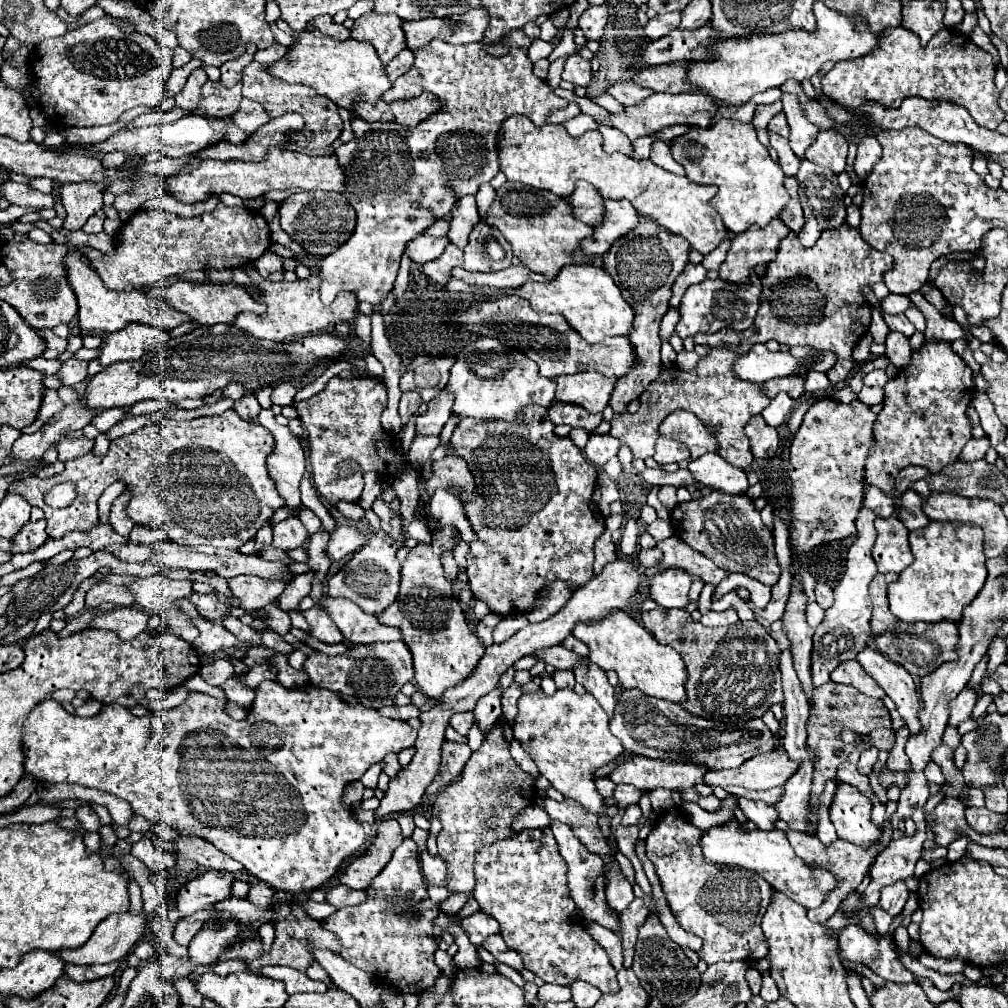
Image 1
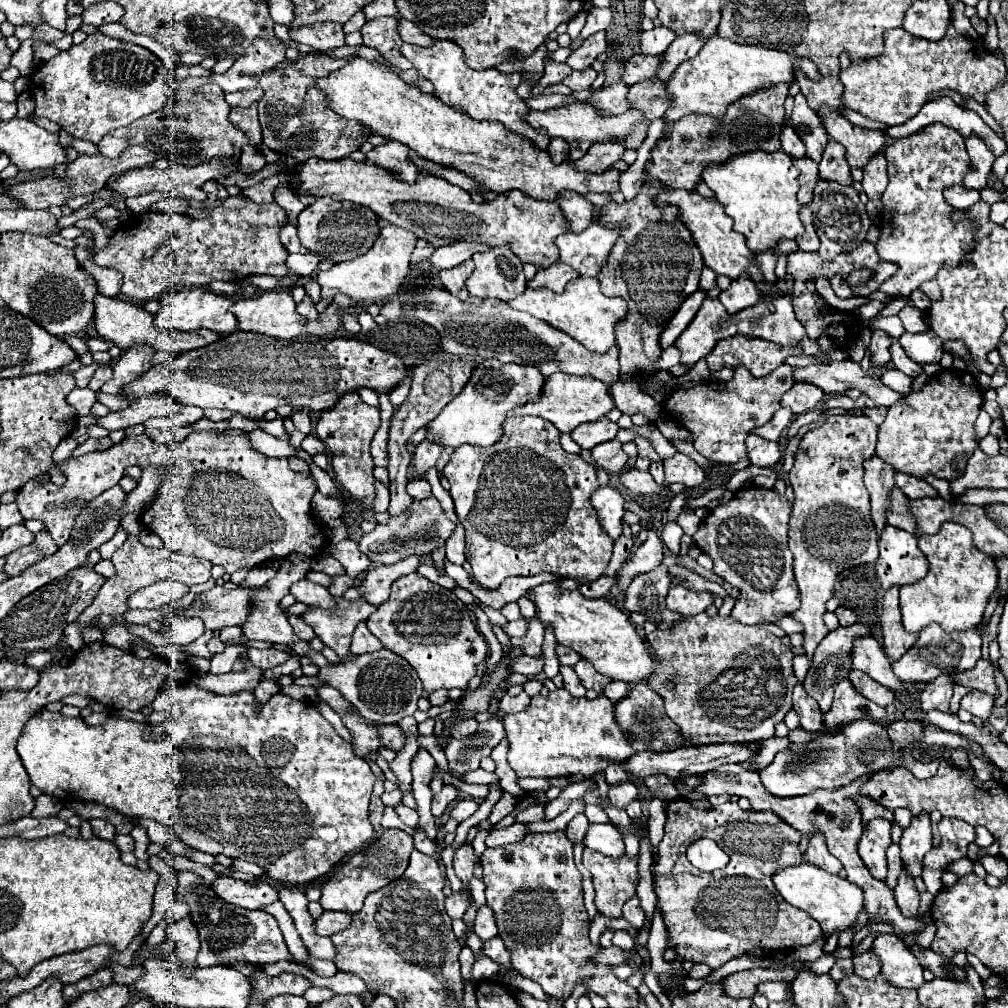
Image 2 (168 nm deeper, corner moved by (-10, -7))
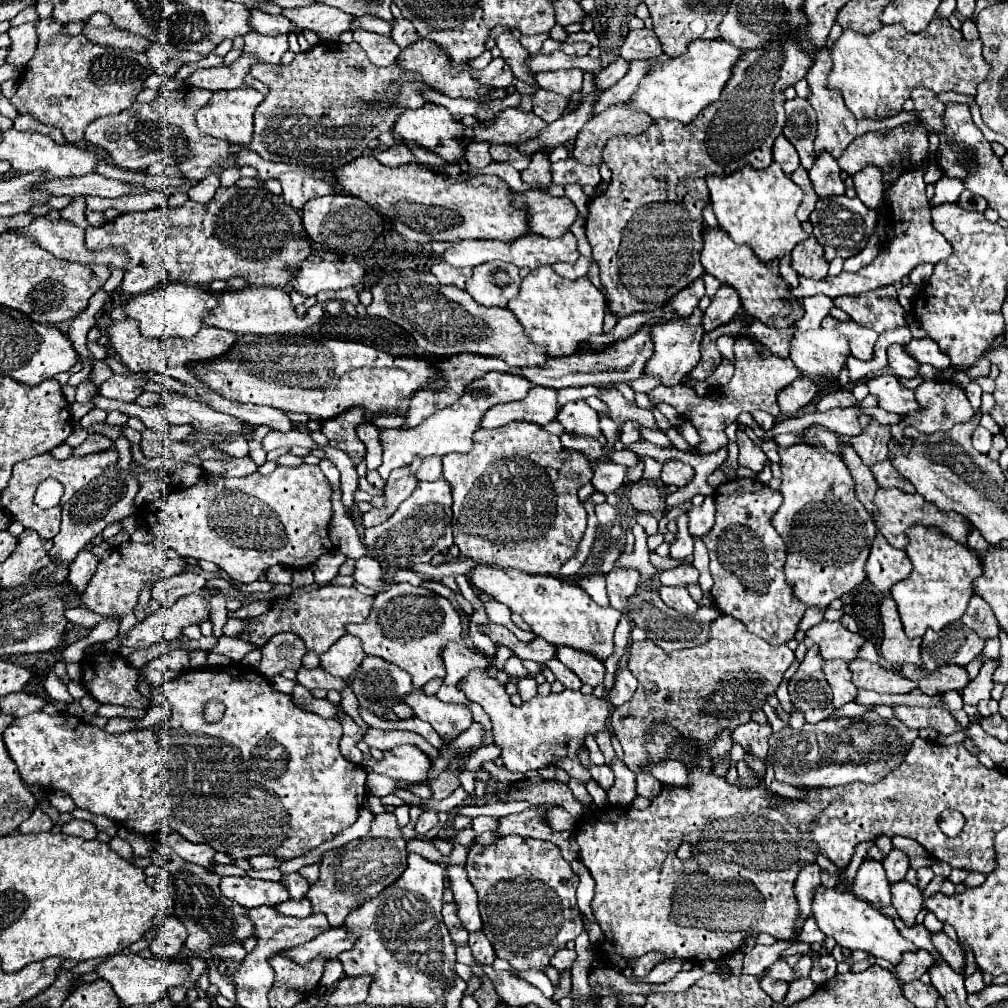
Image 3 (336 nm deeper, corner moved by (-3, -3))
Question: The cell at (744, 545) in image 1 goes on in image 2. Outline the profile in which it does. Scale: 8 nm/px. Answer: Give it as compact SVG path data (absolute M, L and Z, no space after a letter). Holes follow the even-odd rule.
M748 486L738 490L728 504L714 508L700 524L694 544L714 560L712 572L740 590L732 618L744 625L776 622L800 606L800 594L792 572L792 552L788 550L788 518L792 506L786 496Z

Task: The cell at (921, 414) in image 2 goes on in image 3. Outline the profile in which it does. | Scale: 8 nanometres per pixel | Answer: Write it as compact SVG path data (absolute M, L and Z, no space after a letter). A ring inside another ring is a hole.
M929 380L929 382L923 382L921 386L915 388L915 398L919 402L919 411L905 415L898 424L890 426L892 437L901 444L901 448L905 452L909 452L913 448L913 444L915 444L913 438L906 438L903 435L907 426L912 426L919 432L926 434L937 431L945 432L951 430L955 424L965 424L975 414L975 410L971 408L971 404L969 404L969 400L965 396L965 390L953 380Z

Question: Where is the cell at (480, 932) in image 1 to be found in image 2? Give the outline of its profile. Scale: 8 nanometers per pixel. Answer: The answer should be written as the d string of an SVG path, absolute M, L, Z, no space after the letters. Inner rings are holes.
M480 906L478 914L476 914L476 924L474 924L474 932L482 938L482 940L490 940L498 934L496 922L494 922L494 912L488 906Z

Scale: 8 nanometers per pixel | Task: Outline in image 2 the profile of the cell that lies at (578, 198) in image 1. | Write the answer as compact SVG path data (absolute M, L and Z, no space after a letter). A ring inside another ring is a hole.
M564 192L560 196L558 206L562 208L566 220L570 220L570 232L580 234L592 222L592 204L576 192Z

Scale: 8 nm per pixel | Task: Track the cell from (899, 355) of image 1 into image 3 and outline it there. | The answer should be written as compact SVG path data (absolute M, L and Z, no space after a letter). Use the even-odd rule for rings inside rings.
M891 344L887 350L889 356L889 366L895 376L899 378L915 378L919 372L919 364L903 350L899 344Z

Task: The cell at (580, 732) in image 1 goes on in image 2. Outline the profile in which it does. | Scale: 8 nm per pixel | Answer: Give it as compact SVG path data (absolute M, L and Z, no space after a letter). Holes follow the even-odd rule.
M562 688L548 696L534 696L528 710L506 714L502 722L510 742L508 764L518 778L594 774L596 770L604 770L612 762L620 762L634 754L628 736L624 736L614 720L614 704L606 696L594 700L574 698Z

